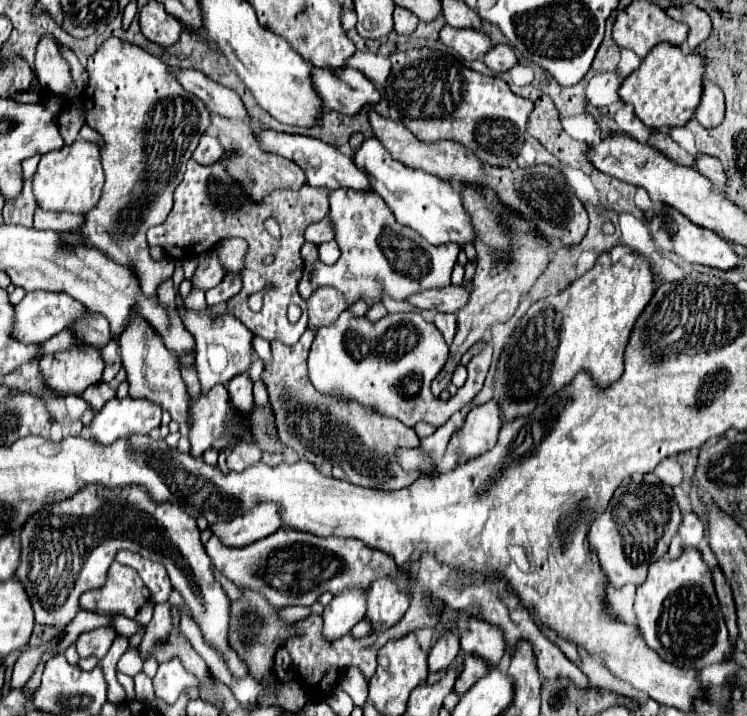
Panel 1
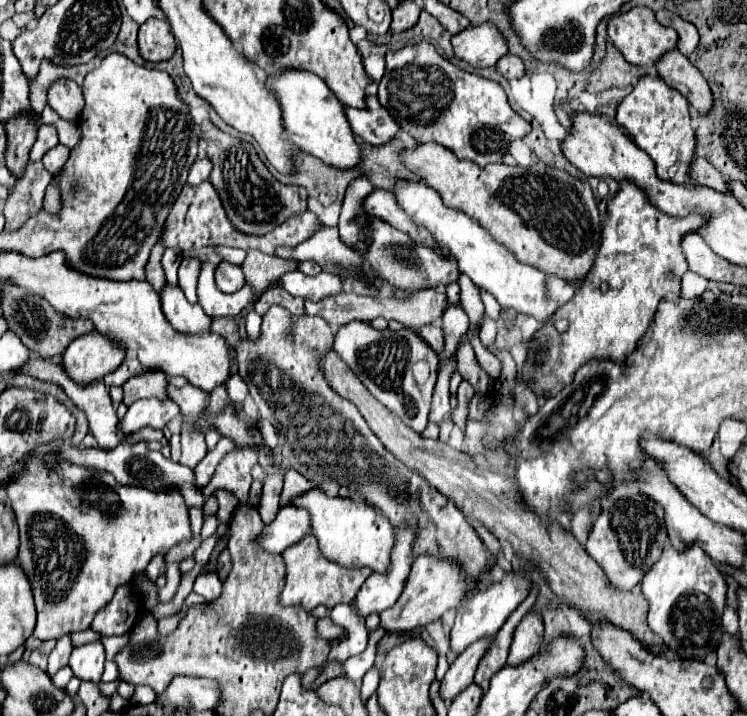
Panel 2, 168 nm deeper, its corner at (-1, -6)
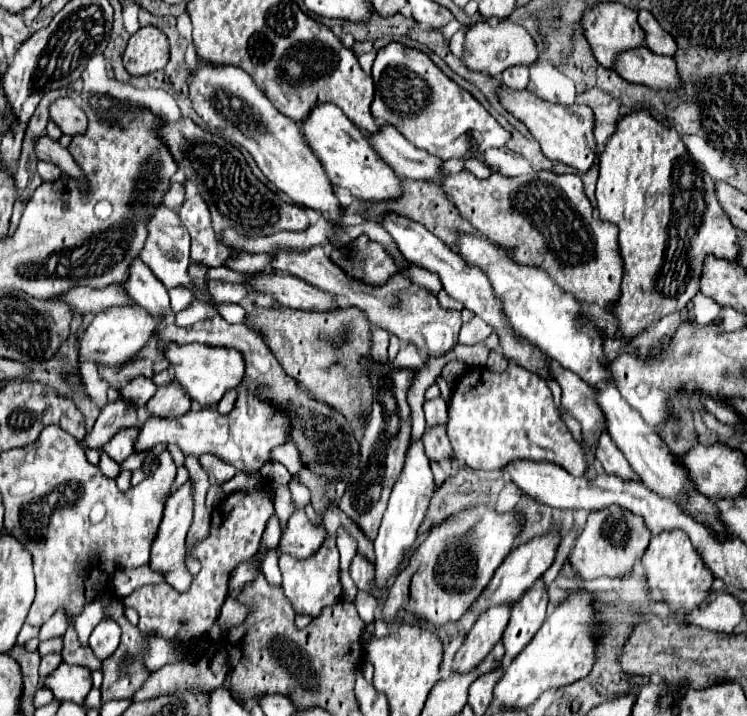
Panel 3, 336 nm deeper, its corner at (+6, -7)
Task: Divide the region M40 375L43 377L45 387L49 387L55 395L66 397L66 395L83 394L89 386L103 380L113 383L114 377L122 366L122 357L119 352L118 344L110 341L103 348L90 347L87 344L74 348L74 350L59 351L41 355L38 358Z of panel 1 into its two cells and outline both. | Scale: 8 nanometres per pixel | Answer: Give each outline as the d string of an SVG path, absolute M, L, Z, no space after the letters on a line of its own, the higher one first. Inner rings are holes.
M110 341L108 345L100 348L101 358L104 361L102 380L107 383L113 383L114 377L122 366L122 357L119 352L118 344Z
M87 344L74 350L41 355L38 362L45 387L59 397L80 396L89 386L102 380L104 361L100 348Z

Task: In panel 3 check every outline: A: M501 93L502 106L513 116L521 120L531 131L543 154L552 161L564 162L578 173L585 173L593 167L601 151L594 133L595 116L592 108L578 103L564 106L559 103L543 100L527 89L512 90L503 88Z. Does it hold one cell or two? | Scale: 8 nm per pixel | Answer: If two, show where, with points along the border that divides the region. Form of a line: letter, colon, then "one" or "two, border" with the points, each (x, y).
A: one

